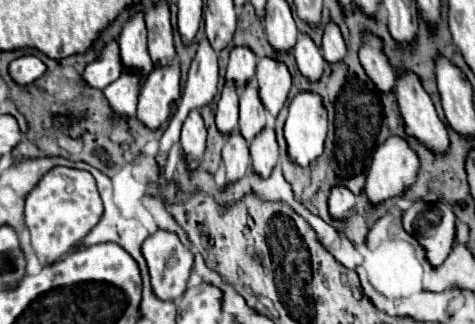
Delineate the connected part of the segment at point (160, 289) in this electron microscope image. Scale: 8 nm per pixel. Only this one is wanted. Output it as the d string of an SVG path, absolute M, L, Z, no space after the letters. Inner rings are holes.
M156 231L142 245L142 255L148 265L150 285L156 297L162 301L180 299L186 291L188 275L194 263L194 255L184 247L174 233ZM168 257L174 257L174 265L168 267Z

